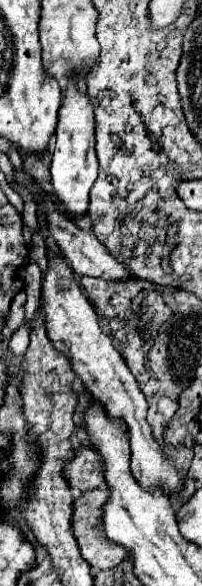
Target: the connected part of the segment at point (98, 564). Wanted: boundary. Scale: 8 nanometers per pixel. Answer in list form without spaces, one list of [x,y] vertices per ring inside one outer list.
[[[104,485],[82,493],[82,497],[74,501],[72,513],[72,531],[76,535],[80,553],[88,561],[88,565],[96,569],[112,569],[128,557],[126,549],[110,543],[102,531],[100,507],[108,497],[106,493],[108,489]]]

